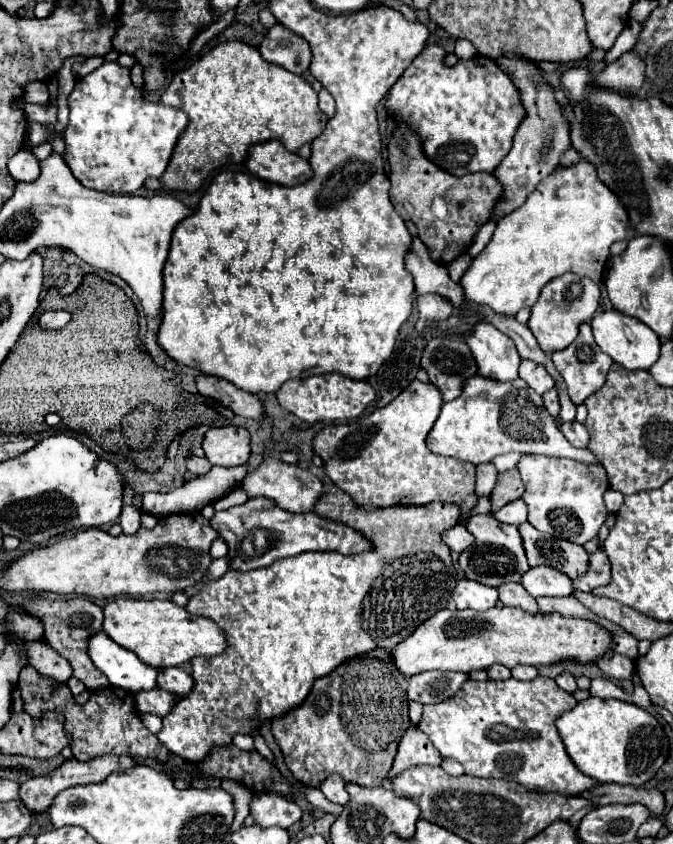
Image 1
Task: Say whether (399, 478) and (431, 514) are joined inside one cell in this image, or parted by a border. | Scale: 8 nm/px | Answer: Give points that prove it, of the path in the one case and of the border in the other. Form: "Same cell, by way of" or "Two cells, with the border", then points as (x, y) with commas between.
Two cells, with the border (378, 507), (394, 506), (397, 504), (422, 506), (432, 504), (433, 502), (441, 501), (460, 505), (460, 507), (463, 509), (463, 514)

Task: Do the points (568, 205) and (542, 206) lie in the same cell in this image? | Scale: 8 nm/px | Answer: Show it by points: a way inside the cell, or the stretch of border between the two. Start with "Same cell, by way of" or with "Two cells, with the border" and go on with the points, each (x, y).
Same cell, by way of (555, 205)

